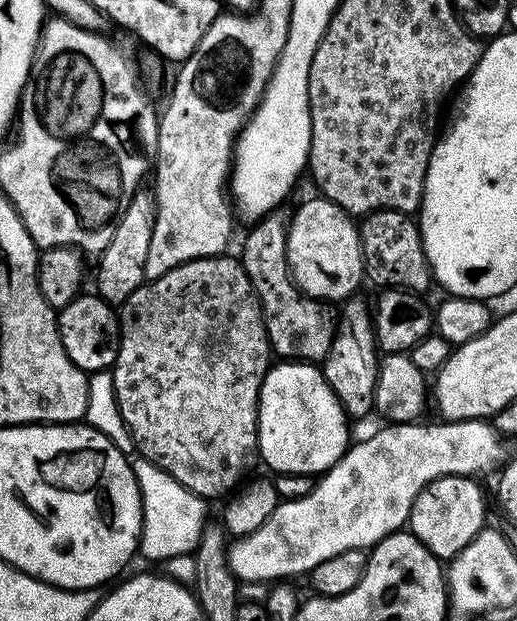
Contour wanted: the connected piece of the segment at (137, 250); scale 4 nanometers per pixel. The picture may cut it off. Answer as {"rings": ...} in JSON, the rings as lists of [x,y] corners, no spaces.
{"rings":[[[137,191],[132,202],[126,207],[118,227],[114,231],[114,239],[103,246],[104,254],[100,257],[100,274],[96,277],[99,296],[109,305],[120,307],[123,301],[132,297],[132,292],[146,281],[146,255],[150,255],[150,235],[154,231],[156,218],[156,198],[151,192]]]}

